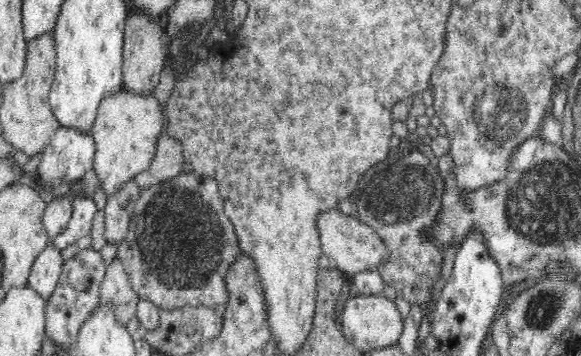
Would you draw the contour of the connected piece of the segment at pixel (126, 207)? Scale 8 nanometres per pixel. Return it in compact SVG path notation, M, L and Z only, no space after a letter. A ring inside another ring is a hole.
M135 178L129 179L106 200L104 208L106 242L118 246L125 238L140 191Z

